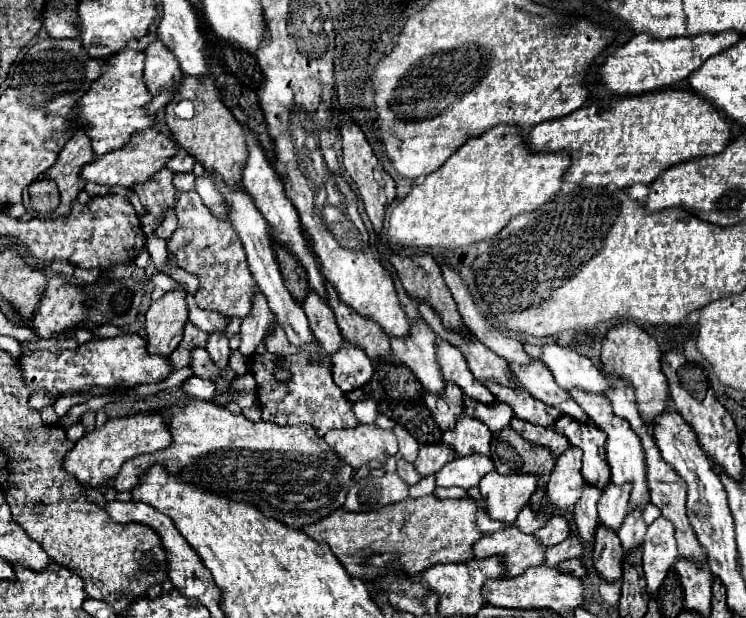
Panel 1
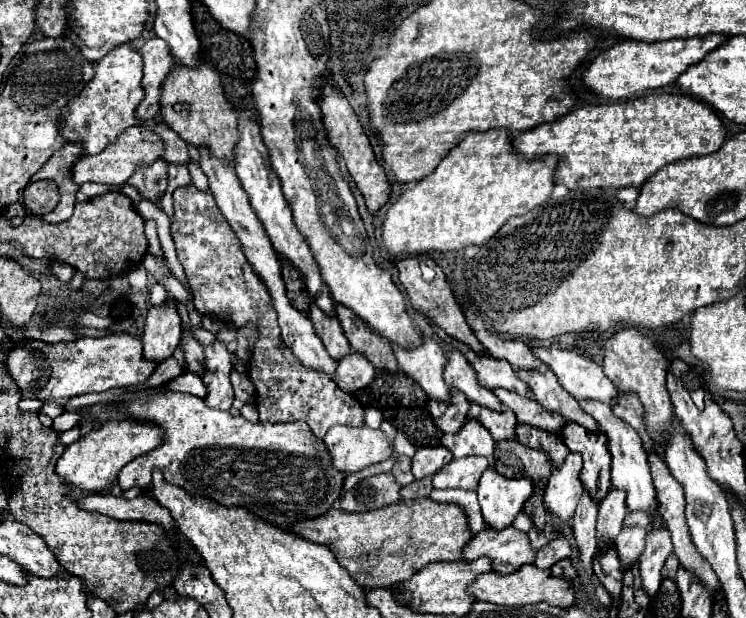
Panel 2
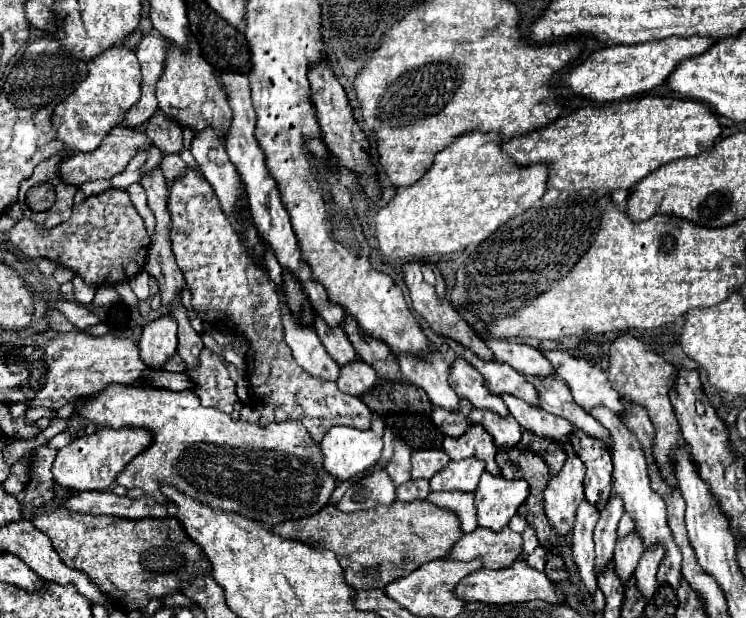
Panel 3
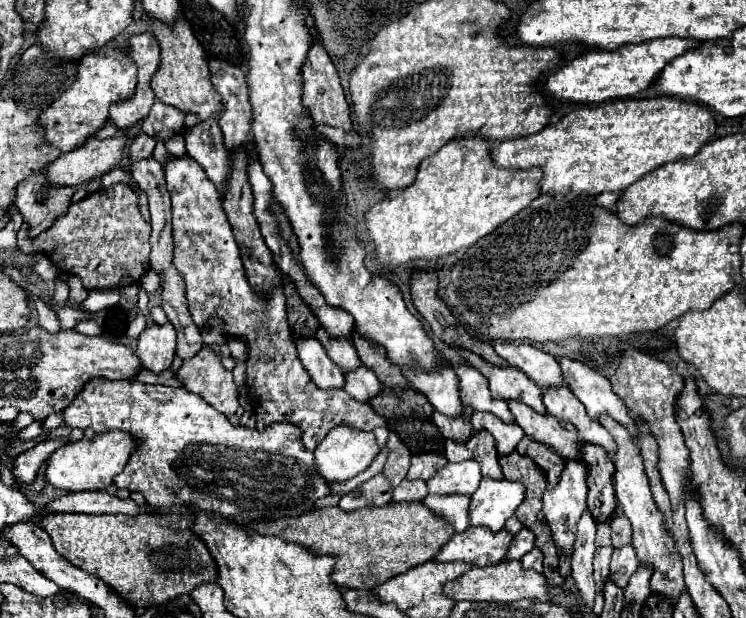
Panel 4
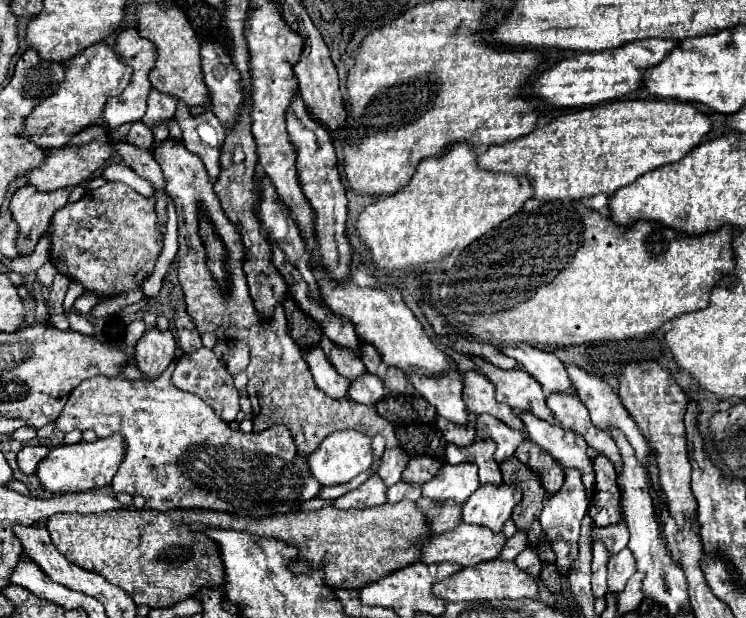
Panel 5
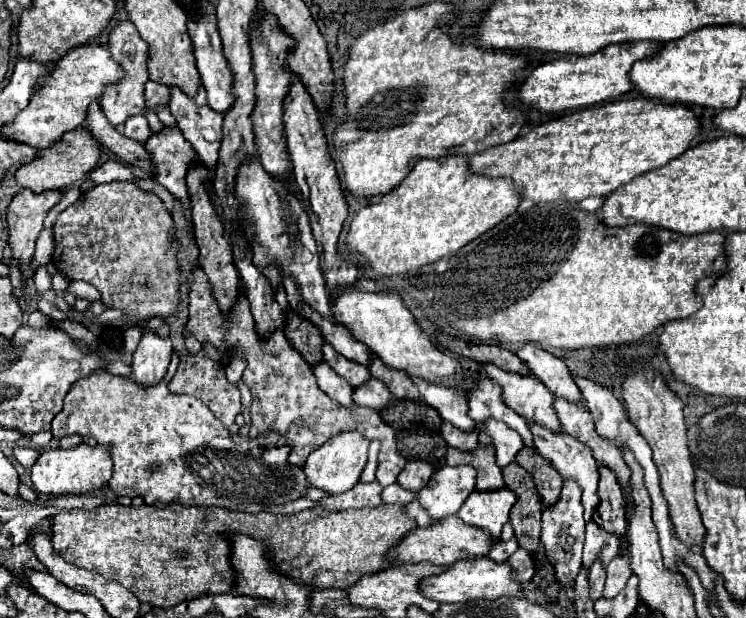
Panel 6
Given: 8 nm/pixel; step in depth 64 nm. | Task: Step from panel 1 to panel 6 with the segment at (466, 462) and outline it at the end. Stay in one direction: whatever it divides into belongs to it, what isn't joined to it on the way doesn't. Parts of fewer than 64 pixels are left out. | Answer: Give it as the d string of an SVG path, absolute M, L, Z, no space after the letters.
M442 466L418 492L418 500L432 518L446 518L458 512L476 488L472 466Z

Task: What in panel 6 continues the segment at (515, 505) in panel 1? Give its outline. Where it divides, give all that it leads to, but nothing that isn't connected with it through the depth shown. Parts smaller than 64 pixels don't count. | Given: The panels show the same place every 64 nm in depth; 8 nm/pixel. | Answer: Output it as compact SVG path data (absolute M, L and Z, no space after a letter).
M508 488L472 492L460 506L458 516L472 526L488 530L494 538L500 536L502 526L508 522L510 508L516 502L516 494Z

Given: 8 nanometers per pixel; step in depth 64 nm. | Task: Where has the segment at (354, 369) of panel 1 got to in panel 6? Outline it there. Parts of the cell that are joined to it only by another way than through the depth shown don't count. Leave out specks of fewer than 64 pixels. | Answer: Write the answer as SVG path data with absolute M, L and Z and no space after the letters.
M370 378L362 386L354 388L354 394L352 394L352 400L356 404L368 406L368 408L374 408L374 410L382 410L390 402L390 398L392 398L390 390L376 378Z

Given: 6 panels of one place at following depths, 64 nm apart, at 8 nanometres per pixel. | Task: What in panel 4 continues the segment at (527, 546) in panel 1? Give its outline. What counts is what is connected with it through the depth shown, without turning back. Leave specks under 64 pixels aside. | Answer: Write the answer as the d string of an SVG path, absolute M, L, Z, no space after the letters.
M472 526L462 534L454 534L440 550L436 560L440 562L468 562L474 566L494 566L506 560L514 534L508 530L492 532L484 526Z

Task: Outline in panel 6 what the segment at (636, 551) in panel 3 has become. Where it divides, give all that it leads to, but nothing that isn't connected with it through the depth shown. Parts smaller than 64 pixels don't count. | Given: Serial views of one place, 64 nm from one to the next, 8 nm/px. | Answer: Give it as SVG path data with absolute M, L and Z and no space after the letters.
M624 550L624 554L618 554L608 566L606 566L608 578L606 578L606 588L604 588L604 598L614 598L620 590L624 590L628 578L632 576L630 568L630 554Z

